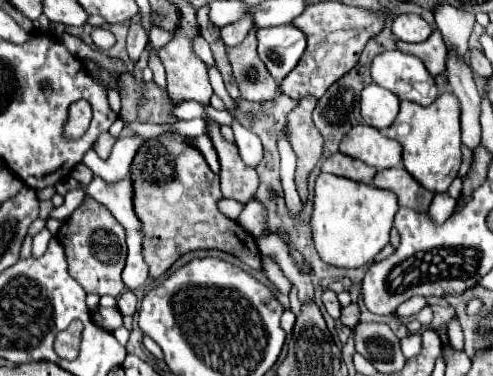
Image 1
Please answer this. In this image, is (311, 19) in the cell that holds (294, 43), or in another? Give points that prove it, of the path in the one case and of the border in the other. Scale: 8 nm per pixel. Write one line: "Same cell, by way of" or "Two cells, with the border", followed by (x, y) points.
Two cells, with the border (280, 85), (285, 80), (285, 77), (299, 64), (300, 58), (304, 56), (306, 49), (305, 34), (292, 23)

